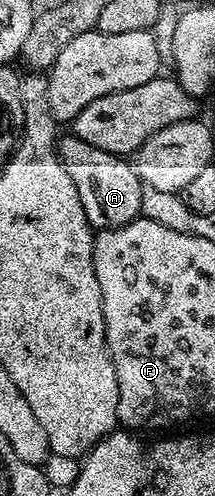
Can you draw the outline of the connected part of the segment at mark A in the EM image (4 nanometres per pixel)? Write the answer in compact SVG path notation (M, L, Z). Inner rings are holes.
M67 135L68 137L61 136L56 142L56 153L60 156L60 162L62 167L66 167L66 175L70 175L71 181L74 182L74 188L78 190L78 199L82 199L82 211L86 211L86 219L92 224L93 230L99 231L102 229L117 229L135 221L140 216L140 208L142 207L142 191L145 184L140 180L140 177L136 173L133 162L125 159L121 154L111 153L110 151L102 151L102 147L94 147L91 143L86 143L86 139L78 139L75 135Z

